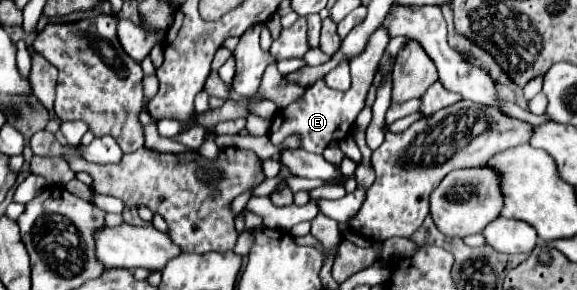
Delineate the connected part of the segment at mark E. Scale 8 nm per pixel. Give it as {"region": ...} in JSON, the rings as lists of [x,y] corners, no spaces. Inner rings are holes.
{"region":[[[378,28],[378,32],[374,32],[374,36],[370,36],[366,52],[362,52],[362,56],[356,56],[354,60],[350,60],[350,74],[352,74],[352,86],[346,92],[340,90],[332,90],[326,88],[324,80],[320,80],[318,84],[312,84],[310,88],[306,88],[304,96],[300,100],[296,100],[294,104],[286,106],[284,110],[280,110],[270,126],[270,142],[274,146],[282,146],[282,142],[292,136],[298,134],[302,148],[306,152],[314,152],[314,154],[322,154],[324,148],[328,146],[328,142],[332,140],[342,140],[344,136],[350,134],[350,128],[354,126],[356,116],[360,114],[360,110],[364,108],[364,100],[366,94],[372,86],[372,78],[378,70],[378,64],[386,52],[386,46],[390,42],[390,34],[386,28]]]}

